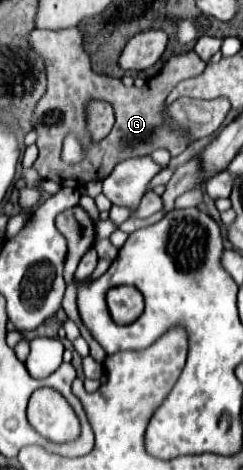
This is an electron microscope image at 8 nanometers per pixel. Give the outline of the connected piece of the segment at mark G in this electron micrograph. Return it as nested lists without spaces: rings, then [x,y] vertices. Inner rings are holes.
[[[76,27],[74,29],[58,29],[58,31],[34,29],[30,35],[30,43],[46,59],[46,65],[48,65],[48,69],[46,69],[48,91],[36,105],[36,111],[32,117],[34,129],[38,131],[36,145],[40,149],[40,155],[34,161],[34,169],[40,173],[40,177],[56,181],[62,187],[80,189],[80,185],[84,185],[88,181],[106,179],[110,175],[110,171],[114,169],[114,165],[128,157],[150,155],[156,147],[168,149],[172,157],[176,157],[184,151],[184,139],[164,127],[162,111],[164,111],[164,101],[166,101],[168,93],[182,79],[196,77],[204,71],[206,63],[194,51],[172,57],[170,61],[166,61],[166,65],[162,67],[162,71],[156,77],[148,79],[142,89],[136,89],[136,87],[124,87],[122,81],[92,71],[90,55],[84,47],[84,35]],[[88,101],[106,101],[114,107],[114,113],[116,113],[116,123],[114,123],[110,135],[104,137],[100,143],[92,143],[92,137],[86,131]],[[70,131],[76,131],[80,135],[82,143],[86,143],[86,159],[76,167],[64,165],[60,159],[64,135]]]

